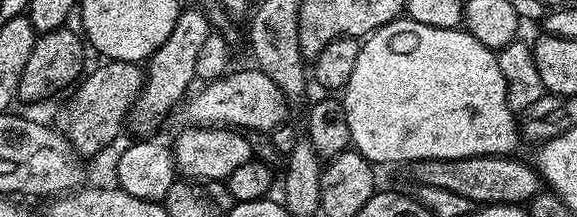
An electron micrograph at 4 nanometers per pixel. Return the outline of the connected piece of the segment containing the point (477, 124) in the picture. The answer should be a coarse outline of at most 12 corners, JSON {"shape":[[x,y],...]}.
{"shape":[[396,19],[341,90],[354,152],[501,157],[496,50]]}

